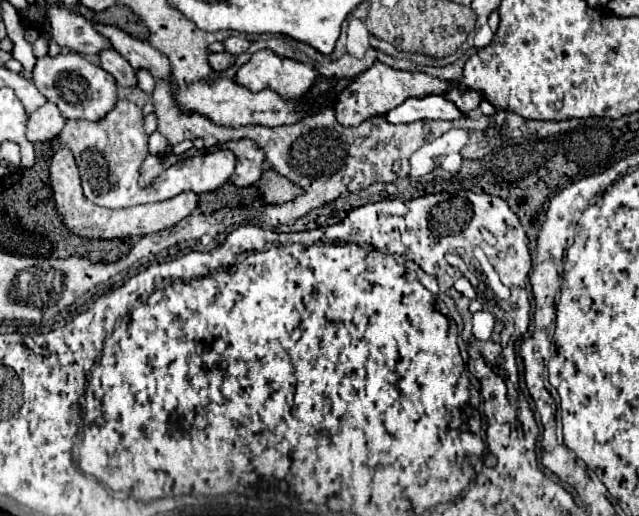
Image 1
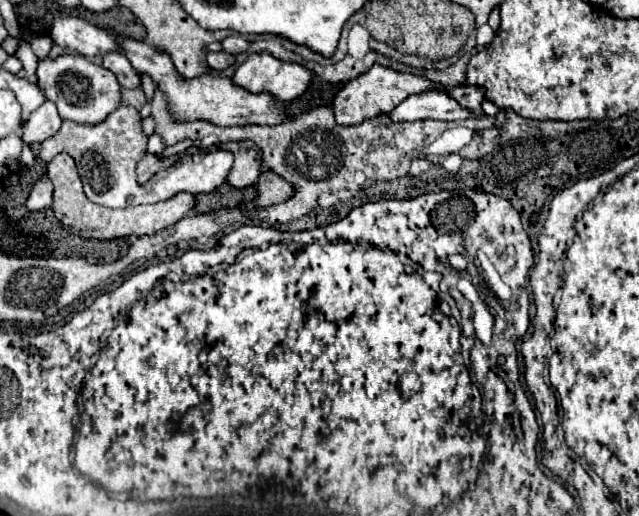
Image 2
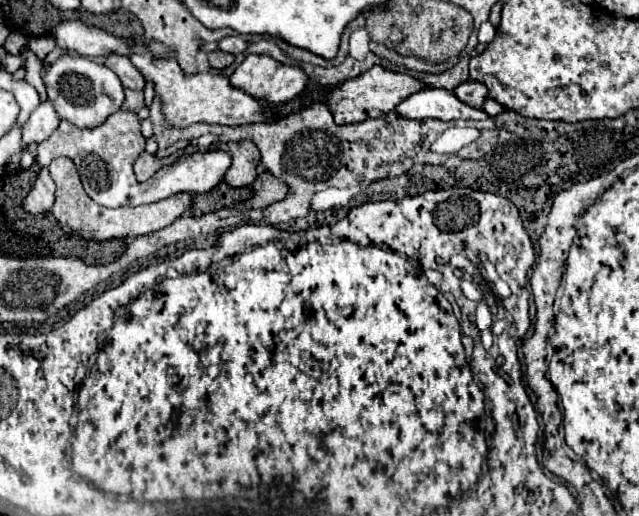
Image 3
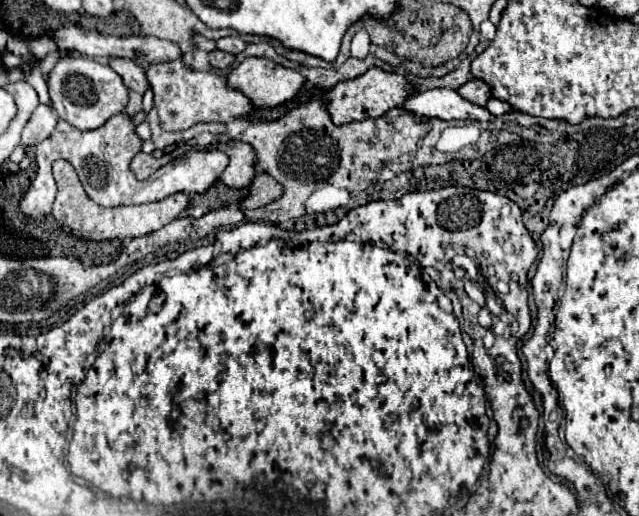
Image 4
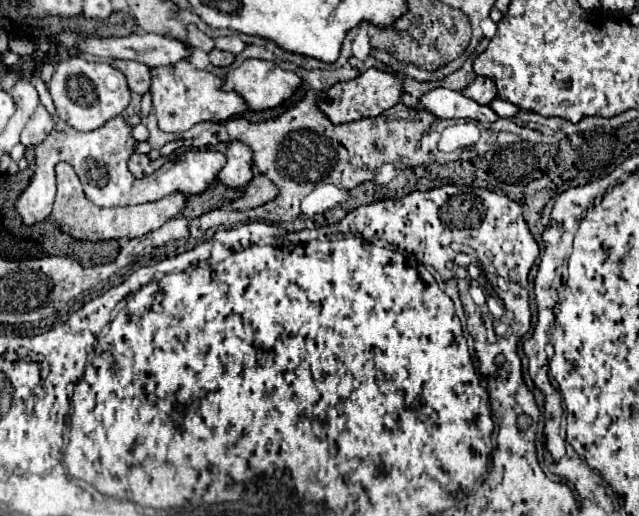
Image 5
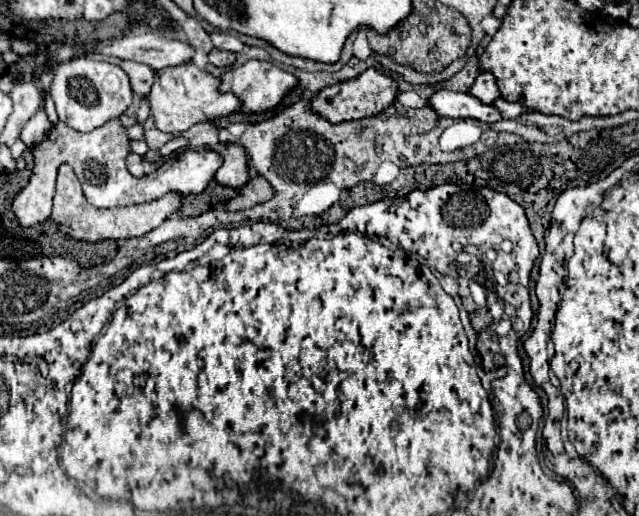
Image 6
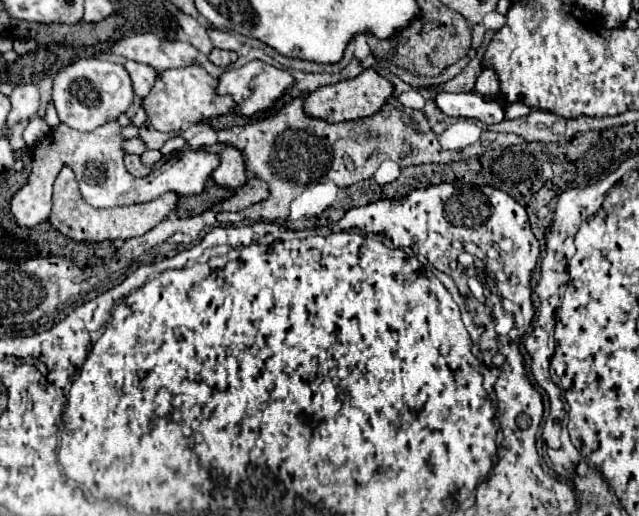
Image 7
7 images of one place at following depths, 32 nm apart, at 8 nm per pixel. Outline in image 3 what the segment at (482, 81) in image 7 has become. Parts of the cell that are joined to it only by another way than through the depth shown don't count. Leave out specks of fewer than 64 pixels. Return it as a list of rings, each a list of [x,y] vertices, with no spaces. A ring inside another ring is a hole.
[[[464,82],[464,84],[460,84],[456,90],[454,90],[454,94],[462,100],[462,102],[466,102],[466,104],[470,104],[470,106],[474,106],[474,108],[482,108],[482,104],[484,104],[484,100],[488,98],[488,88],[484,86],[484,84],[480,84],[480,82]]]

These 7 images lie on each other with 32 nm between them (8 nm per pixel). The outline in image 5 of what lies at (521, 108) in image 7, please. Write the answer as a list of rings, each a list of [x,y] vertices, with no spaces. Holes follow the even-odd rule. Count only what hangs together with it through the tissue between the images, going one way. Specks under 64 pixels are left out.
[[[494,98],[494,100],[490,102],[490,108],[492,108],[500,118],[510,118],[510,116],[514,116],[514,114],[520,112],[520,108],[518,108],[516,104],[510,104],[510,102],[502,100],[502,98]]]

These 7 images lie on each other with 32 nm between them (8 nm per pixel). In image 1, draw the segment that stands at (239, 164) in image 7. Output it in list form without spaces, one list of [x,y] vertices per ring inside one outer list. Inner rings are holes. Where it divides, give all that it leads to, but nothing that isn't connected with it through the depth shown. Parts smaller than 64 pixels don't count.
[[[236,140],[226,142],[224,148],[236,154],[236,170],[230,176],[230,182],[234,186],[256,184],[262,176],[262,164],[264,164],[264,152],[258,148],[258,144],[252,140]]]

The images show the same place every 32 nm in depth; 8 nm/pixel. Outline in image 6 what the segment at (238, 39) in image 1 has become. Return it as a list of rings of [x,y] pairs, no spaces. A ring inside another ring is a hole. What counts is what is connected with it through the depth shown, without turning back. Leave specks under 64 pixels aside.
[[[212,32],[212,34],[210,34],[210,38],[212,38],[214,46],[216,46],[216,48],[220,48],[220,50],[240,52],[240,50],[244,48],[244,44],[242,44],[242,42],[240,42],[236,36],[232,36],[232,34],[224,34],[224,32]]]

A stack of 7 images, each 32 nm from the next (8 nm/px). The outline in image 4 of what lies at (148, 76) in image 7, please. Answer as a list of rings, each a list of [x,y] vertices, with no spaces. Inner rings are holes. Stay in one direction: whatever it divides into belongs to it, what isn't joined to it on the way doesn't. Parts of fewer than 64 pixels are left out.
[[[112,58],[112,60],[110,60],[110,68],[116,70],[116,72],[124,78],[124,82],[126,82],[126,86],[128,86],[130,90],[140,92],[140,94],[144,94],[144,92],[148,90],[148,86],[150,86],[148,76],[146,76],[144,68],[142,68],[140,64],[136,64],[134,60]]]

